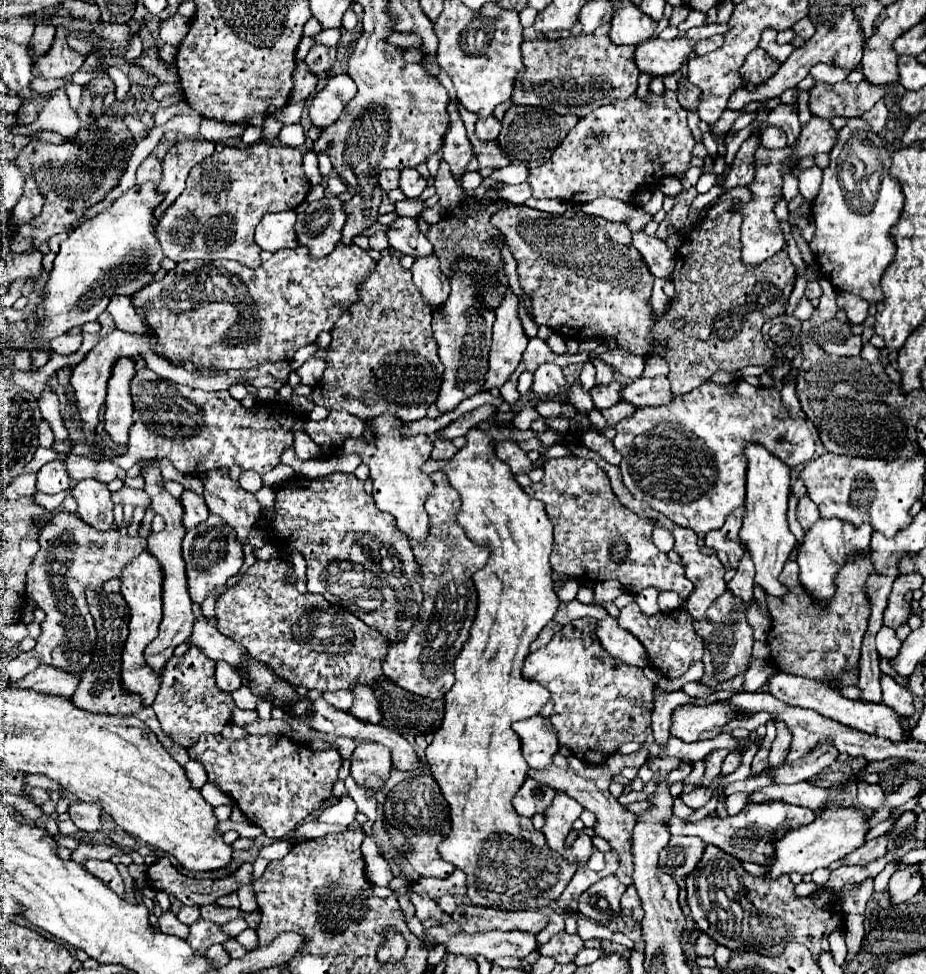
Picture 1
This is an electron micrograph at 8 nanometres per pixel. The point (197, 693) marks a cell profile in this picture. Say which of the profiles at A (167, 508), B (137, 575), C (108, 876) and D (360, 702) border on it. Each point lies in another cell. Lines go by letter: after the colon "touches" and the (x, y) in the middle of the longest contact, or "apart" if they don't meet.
A: touches (164, 664)
B: touches (157, 691)
C: apart
D: apart

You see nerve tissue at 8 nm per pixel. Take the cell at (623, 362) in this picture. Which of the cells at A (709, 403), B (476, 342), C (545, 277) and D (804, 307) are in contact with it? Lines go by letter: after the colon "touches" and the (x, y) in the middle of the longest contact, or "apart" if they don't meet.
A: apart
B: apart
C: touches (633, 353)
D: apart

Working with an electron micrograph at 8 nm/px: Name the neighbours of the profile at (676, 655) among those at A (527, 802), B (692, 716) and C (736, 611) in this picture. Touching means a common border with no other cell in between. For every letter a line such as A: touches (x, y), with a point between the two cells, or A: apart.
A: apart
B: apart
C: touches (699, 636)

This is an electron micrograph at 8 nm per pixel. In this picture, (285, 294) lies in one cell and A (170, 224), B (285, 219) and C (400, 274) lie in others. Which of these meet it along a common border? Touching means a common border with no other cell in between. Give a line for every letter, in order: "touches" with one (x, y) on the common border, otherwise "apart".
A: touches (224, 259)
B: touches (285, 248)
C: touches (358, 295)

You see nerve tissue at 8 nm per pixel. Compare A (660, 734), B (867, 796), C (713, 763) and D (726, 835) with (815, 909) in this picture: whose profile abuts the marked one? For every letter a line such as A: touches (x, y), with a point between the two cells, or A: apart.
A: apart
B: apart
C: apart
D: touches (725, 851)

